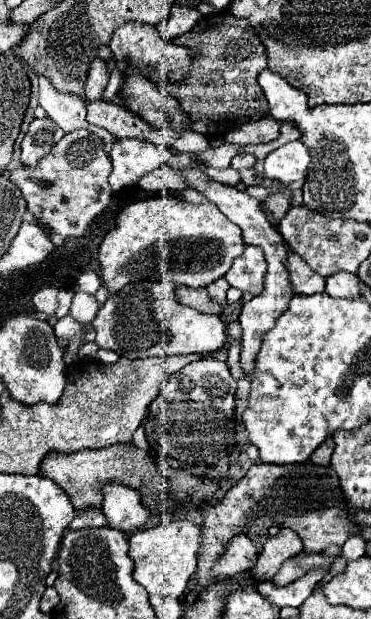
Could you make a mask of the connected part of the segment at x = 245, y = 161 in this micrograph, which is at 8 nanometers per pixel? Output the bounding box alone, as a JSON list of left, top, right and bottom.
[232,153,256,169]

